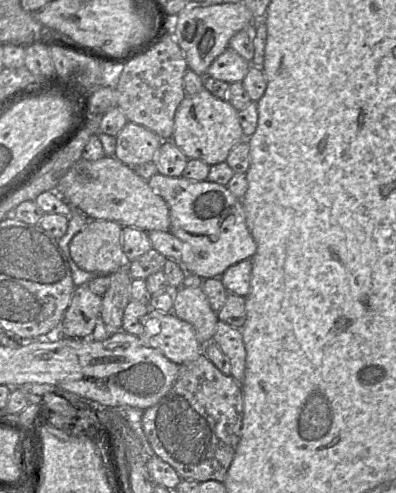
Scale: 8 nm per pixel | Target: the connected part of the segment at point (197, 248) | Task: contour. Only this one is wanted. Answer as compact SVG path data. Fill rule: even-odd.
M156 173L148 181L149 186L161 196L169 208L169 232L183 242L181 262L187 274L201 278L220 277L230 266L251 259L257 249L246 225L242 201L237 199L226 186L208 180L191 181L180 177L169 177Z

